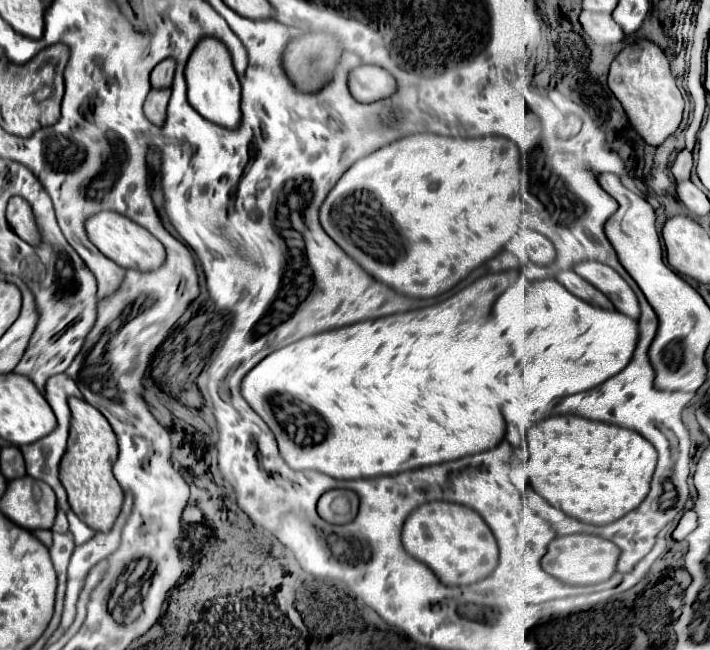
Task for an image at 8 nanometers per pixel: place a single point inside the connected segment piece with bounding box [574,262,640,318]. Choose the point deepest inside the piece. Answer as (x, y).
(608, 281)

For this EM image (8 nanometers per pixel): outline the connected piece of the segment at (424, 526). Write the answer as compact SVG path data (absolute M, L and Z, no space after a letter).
M428 502L416 508L402 528L404 550L424 562L444 586L468 586L486 578L498 564L498 546L486 522L472 510L454 502Z

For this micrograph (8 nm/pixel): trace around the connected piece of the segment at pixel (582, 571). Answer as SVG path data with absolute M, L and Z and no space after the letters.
M570 534L570 536L556 536L550 546L548 552L542 558L542 568L562 580L564 584L572 584L572 586L590 586L590 584L600 584L606 582L614 572L616 572L616 562L620 556L620 548L602 538L602 536L594 536L594 534Z

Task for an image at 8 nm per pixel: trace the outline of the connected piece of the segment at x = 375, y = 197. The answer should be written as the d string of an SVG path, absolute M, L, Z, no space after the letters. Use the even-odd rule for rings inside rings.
M414 134L400 138L352 164L352 168L338 180L338 184L326 196L320 208L320 224L326 234L352 258L348 250L348 226L340 228L340 216L332 216L332 206L344 200L344 218L366 214L368 228L372 232L380 230L400 230L404 242L408 242L408 254L400 262L392 262L400 270L400 278L380 278L386 286L394 288L400 294L412 298L432 298L452 290L460 280L464 280L474 268L482 262L496 256L504 244L516 234L520 222L520 150L516 144L502 136L488 138L450 138L436 134ZM352 190L364 190L364 208L362 200L356 200Z

